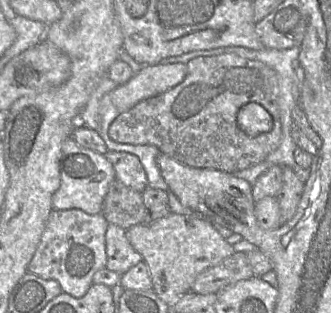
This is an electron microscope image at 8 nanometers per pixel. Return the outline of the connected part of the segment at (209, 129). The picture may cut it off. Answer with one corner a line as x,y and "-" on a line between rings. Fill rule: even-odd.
233,53
197,57
186,65
187,73
181,83
120,113
109,127
111,139
119,143
153,145
183,165
220,170
230,174
264,161
279,146
282,138
276,71
260,61
249,60
-
249,103
262,106
270,114
272,117
270,131
250,137
238,127
237,114
242,106

